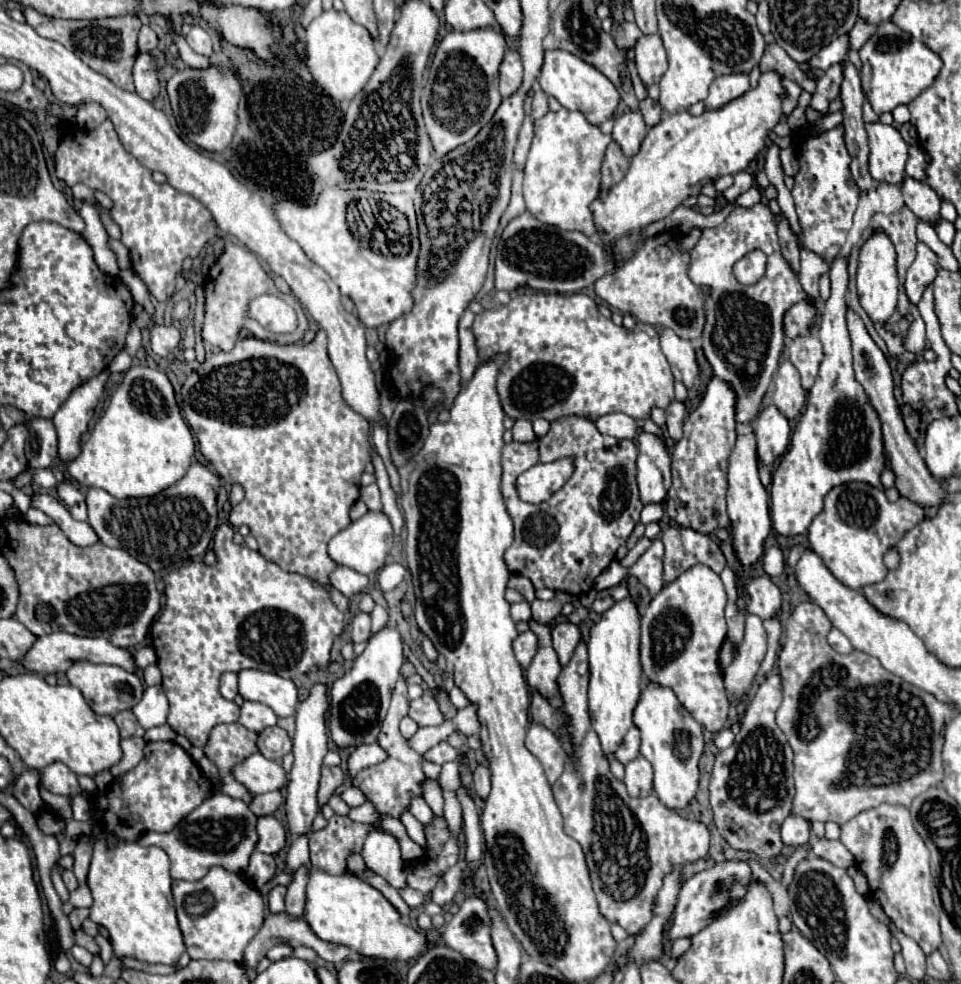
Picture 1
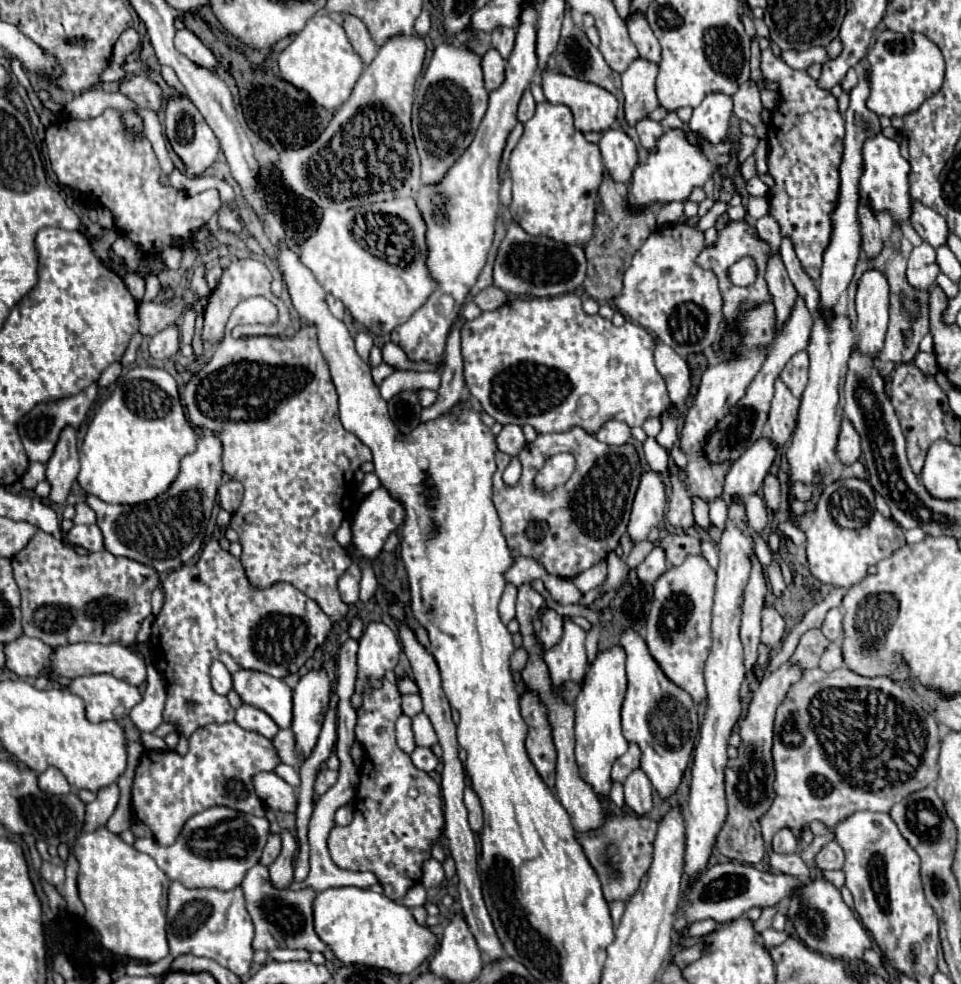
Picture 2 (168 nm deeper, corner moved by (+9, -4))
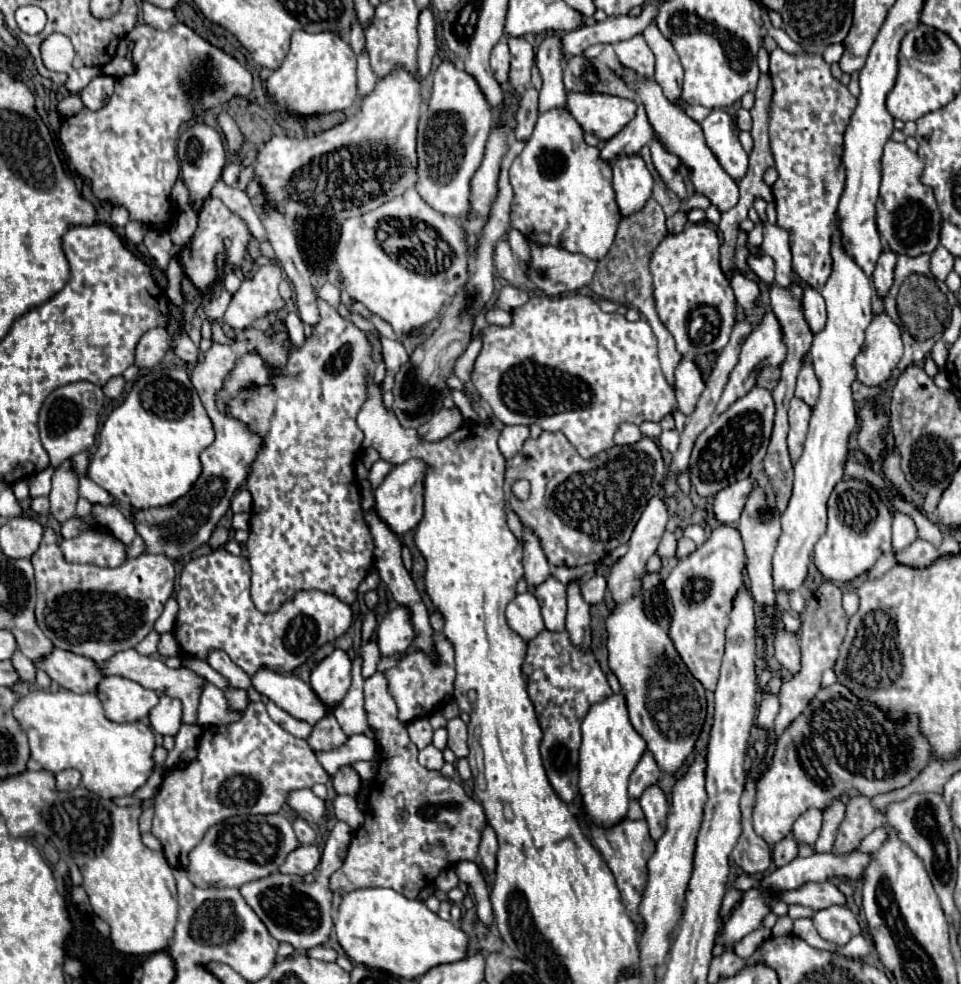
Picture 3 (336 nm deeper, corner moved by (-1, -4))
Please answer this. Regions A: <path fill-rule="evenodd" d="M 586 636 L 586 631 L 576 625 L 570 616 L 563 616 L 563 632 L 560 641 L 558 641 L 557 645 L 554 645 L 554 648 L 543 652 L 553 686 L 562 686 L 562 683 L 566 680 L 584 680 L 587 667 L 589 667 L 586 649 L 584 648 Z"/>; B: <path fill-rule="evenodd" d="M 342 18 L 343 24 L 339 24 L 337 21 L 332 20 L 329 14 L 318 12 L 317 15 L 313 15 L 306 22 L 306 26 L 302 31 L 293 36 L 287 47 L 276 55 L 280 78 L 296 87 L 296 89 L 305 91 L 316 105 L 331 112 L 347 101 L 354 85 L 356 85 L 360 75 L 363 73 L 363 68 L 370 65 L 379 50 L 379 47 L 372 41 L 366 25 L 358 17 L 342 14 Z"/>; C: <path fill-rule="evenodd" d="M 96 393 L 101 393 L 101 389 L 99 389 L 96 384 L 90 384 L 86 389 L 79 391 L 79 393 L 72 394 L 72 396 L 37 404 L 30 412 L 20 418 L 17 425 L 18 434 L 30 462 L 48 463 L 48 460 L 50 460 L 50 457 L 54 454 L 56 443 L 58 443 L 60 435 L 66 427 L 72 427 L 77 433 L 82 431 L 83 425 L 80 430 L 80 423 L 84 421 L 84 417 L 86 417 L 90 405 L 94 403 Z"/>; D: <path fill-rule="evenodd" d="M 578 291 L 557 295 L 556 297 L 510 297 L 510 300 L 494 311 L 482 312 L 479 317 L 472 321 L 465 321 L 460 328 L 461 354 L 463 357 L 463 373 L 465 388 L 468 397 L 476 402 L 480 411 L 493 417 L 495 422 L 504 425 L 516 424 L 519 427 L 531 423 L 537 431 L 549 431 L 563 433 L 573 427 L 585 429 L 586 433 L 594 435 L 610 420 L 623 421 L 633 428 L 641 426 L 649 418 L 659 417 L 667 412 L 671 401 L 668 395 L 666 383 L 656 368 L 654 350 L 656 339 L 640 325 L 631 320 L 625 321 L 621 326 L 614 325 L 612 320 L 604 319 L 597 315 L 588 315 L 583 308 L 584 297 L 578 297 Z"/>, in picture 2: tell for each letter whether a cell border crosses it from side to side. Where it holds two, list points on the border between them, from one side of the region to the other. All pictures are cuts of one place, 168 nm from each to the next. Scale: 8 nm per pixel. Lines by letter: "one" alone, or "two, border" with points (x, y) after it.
A: one
B: two, border (343, 24), (343, 30), (351, 47), (359, 56), (364, 66)
C: one
D: one

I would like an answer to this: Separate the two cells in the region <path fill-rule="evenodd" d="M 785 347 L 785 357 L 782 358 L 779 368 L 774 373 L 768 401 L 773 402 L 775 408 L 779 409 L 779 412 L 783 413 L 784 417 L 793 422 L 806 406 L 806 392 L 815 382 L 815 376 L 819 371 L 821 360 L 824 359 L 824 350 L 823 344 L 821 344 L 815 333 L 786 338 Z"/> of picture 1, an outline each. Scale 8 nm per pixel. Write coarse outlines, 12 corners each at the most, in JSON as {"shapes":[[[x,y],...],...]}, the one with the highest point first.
{"shapes":[[[814,333],[786,338],[785,357],[813,386],[823,344]],[[783,357],[768,401],[791,422],[806,406],[800,373]]]}

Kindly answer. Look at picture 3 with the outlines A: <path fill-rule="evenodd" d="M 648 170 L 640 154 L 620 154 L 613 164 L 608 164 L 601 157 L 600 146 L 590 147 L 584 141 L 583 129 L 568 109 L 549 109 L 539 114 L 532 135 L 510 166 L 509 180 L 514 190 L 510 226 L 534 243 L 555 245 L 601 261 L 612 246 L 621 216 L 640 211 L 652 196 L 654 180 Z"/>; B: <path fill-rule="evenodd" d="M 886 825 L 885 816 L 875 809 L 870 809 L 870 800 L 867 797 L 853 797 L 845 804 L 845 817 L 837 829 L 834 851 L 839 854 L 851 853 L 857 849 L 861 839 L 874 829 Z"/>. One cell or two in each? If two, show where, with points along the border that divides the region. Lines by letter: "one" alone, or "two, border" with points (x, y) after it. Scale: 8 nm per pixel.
A: two, border (611, 164), (611, 183), (615, 203), (621, 215)
B: one

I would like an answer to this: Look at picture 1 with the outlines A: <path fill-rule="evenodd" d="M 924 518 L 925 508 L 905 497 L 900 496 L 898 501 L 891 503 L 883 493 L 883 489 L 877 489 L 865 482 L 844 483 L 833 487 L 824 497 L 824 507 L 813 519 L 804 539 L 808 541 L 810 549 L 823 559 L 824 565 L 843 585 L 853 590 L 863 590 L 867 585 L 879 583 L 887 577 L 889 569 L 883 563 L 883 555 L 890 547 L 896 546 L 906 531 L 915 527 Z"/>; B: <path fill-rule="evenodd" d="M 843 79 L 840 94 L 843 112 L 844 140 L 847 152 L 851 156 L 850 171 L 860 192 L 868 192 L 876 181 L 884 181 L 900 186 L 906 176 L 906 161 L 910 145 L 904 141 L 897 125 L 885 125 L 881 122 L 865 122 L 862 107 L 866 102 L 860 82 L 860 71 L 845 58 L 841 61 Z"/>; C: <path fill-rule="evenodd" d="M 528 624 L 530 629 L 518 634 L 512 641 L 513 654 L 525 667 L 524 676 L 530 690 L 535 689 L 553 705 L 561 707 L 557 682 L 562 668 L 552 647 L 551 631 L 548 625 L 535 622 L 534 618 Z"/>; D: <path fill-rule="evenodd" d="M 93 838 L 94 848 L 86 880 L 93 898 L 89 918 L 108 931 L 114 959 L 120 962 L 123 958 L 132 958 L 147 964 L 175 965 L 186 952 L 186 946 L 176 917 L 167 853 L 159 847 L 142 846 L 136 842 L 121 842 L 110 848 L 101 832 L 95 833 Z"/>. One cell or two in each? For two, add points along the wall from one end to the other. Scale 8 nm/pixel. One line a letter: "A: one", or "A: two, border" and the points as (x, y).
A: one
B: two, border (866, 122), (863, 126), (868, 147), (867, 169), (875, 181)
C: two, border (530, 628), (537, 640), (537, 648), (530, 662), (525, 667)
D: one

